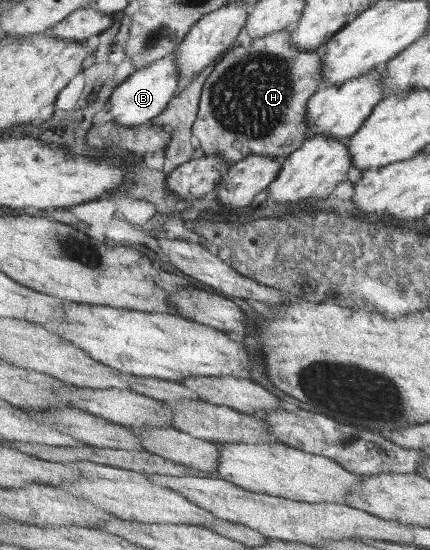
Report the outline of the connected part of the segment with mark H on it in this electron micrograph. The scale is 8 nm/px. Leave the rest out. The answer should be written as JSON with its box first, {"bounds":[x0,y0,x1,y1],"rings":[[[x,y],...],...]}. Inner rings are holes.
{"bounds":[192,29,324,164],"rings":[[[290,29],[253,38],[248,46],[235,45],[215,65],[203,88],[198,118],[192,131],[196,144],[201,146],[205,155],[222,153],[228,157],[230,164],[251,155],[267,155],[277,159],[290,156],[309,137],[311,127],[306,109],[310,99],[324,86],[322,63],[323,56],[319,50],[303,53],[292,45]]]}

